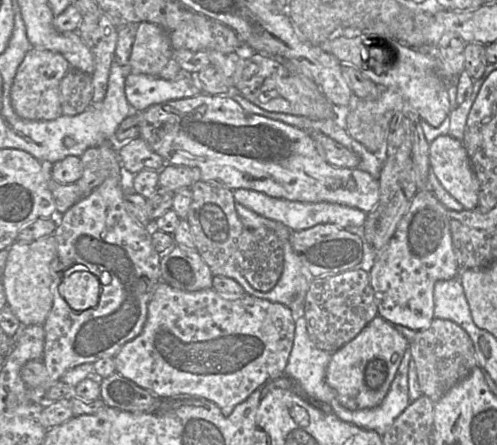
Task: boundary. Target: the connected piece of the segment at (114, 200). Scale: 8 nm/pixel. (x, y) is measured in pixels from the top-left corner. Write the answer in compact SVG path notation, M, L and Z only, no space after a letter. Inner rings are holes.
M119 160L118 168L113 168L108 177L88 195L83 196L62 216L56 215L57 227L53 233L57 240L58 272L51 270L51 291L53 303L51 310L43 323L45 331L44 352L42 361L46 366L48 377L45 383L28 388L27 398L35 404L45 404L44 397L50 386L59 382L68 370L86 363L95 363L99 359L115 357L127 342L136 338L143 330L148 314L148 304L160 279L160 258L152 244L151 228L141 226L126 210L124 194L132 188L131 174L123 169ZM73 265L85 265L100 281L100 296L95 307L85 311L73 310L60 291L64 273ZM107 271L111 277L108 285L102 284L101 274Z

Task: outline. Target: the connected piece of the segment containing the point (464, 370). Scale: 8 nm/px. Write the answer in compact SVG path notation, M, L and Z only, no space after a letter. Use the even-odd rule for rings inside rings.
M434 318L430 327L417 332L408 345L422 394L433 402L438 401L478 365L473 341L461 326L451 320Z

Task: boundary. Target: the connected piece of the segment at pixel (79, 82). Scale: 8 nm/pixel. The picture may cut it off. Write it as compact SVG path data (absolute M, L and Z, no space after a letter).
M70 66L60 84L60 100L65 115L77 115L93 102L92 74Z

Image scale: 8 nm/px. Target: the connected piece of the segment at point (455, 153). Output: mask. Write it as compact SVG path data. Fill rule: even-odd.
M451 135L435 138L430 143L429 164L444 189L462 204L465 210L478 207L480 184L462 141Z

